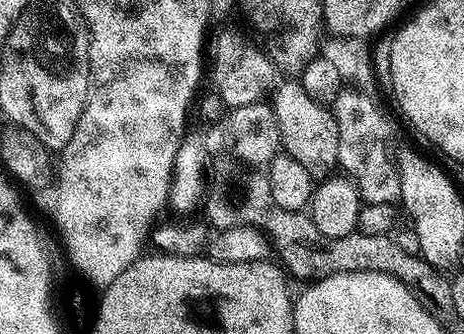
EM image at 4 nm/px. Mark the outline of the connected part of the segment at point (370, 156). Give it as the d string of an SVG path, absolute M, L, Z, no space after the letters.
M343 89L339 94L335 96L331 104L331 110L333 116L337 118L337 124L339 125L339 157L337 158L337 167L340 168L348 178L353 180L354 185L357 187L358 194L361 195L362 204L370 203L371 205L390 206L396 204L401 198L401 178L397 175L397 164L391 158L391 151L389 155L389 147L385 144L385 119L381 116L381 111L368 99L367 96L363 95L359 89Z

